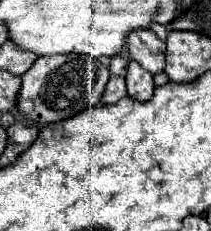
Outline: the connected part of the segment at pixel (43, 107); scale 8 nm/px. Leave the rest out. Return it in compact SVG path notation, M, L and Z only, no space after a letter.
M48 55L38 57L30 71L20 79L22 87L18 91L16 111L38 125L50 125L98 105L110 79L110 71L98 59L90 59L88 55Z

